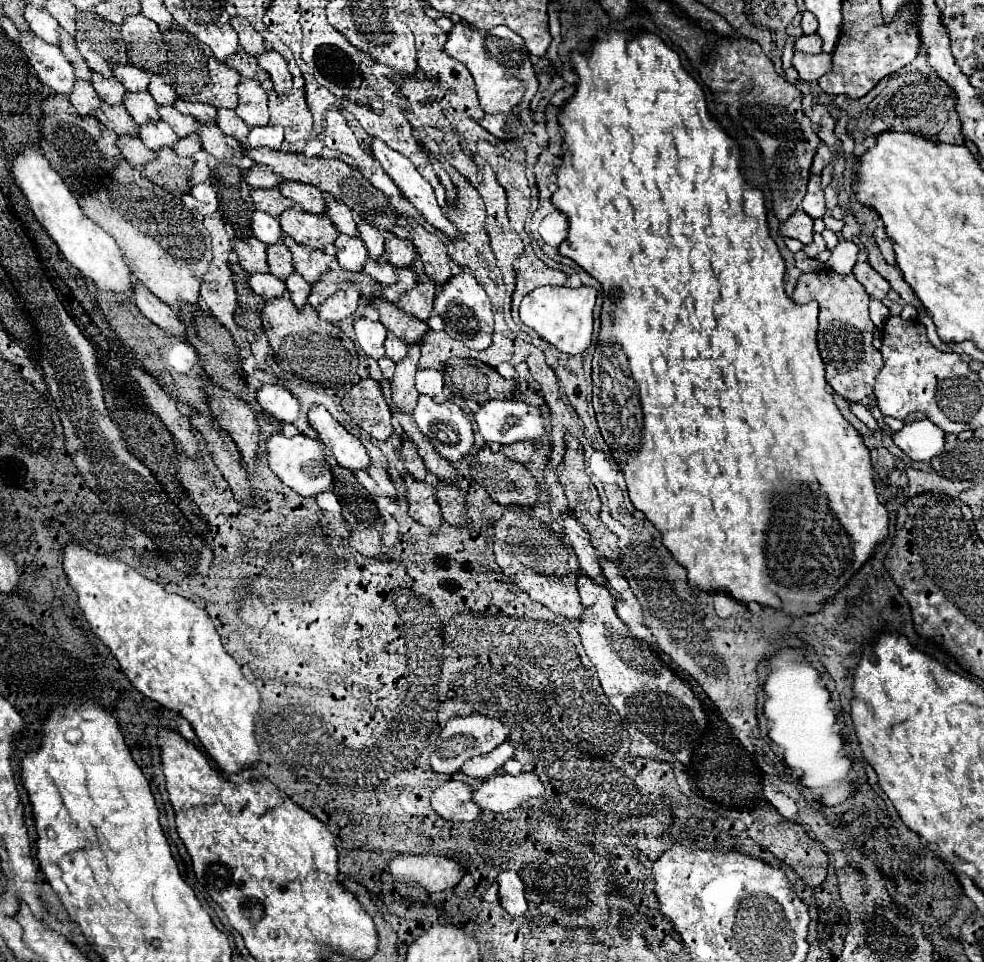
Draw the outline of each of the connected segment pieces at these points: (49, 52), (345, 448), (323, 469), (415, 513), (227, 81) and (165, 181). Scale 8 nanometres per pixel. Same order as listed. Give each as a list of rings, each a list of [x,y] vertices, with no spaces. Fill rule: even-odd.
[[[22,31],[20,33],[20,47],[26,53],[30,65],[32,59],[38,63],[36,73],[38,77],[42,77],[42,81],[46,81],[48,87],[52,87],[54,91],[62,91],[62,93],[70,93],[72,85],[74,85],[74,69],[68,61],[64,61],[62,51],[58,45],[50,45],[46,41],[42,41],[40,37],[36,37],[30,31]]]
[[[322,405],[310,407],[308,423],[318,433],[318,439],[326,443],[328,451],[338,461],[338,465],[350,471],[366,469],[370,465],[370,457],[364,445],[354,435],[350,435]]]
[[[282,433],[270,435],[266,439],[266,451],[268,451],[268,465],[278,475],[278,479],[292,487],[296,493],[304,497],[316,497],[322,491],[332,489],[332,467],[322,451],[322,443],[318,439],[310,439],[302,433],[296,433],[292,437],[286,437]]]
[[[410,473],[402,475],[404,483],[406,483],[406,501],[408,501],[408,515],[412,515],[412,519],[416,519],[418,523],[430,527],[430,529],[438,529],[442,523],[442,515],[440,515],[440,507],[436,503],[436,489],[434,485],[426,483],[426,481],[416,481],[414,477],[410,477]]]
[[[162,29],[162,39],[168,49],[168,79],[174,83],[176,93],[184,101],[202,101],[210,103],[214,107],[228,107],[234,109],[238,105],[238,93],[236,85],[240,81],[240,75],[236,69],[228,67],[226,63],[220,63],[208,45],[188,35],[184,29]],[[178,33],[178,37],[176,37]],[[172,49],[172,51],[170,51]]]
[[[160,149],[156,153],[156,159],[150,161],[150,165],[144,165],[142,173],[156,181],[158,189],[166,189],[170,197],[182,197],[182,193],[190,191],[190,173],[192,173],[194,161],[190,157],[178,157],[172,149]]]

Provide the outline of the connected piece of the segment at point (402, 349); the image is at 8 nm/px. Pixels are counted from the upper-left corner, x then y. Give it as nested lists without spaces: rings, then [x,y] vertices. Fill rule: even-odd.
[[[388,335],[384,341],[384,349],[386,349],[386,357],[390,357],[392,361],[400,361],[402,357],[406,357],[406,343],[394,335]]]

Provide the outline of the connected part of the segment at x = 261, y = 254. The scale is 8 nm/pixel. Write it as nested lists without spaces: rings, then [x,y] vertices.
[[[234,237],[232,241],[232,249],[238,255],[238,263],[248,273],[268,273],[266,245],[262,245],[254,237]]]

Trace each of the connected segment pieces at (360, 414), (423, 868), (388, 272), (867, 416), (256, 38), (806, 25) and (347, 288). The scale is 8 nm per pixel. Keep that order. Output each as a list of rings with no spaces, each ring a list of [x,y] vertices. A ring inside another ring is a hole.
[[[370,377],[362,379],[342,397],[342,409],[372,439],[386,441],[392,435],[390,407],[382,397],[380,385]]]
[[[398,855],[388,869],[396,881],[422,885],[430,893],[454,889],[466,873],[458,861],[436,855]]]
[[[368,257],[366,265],[364,265],[364,273],[370,275],[372,279],[376,279],[378,283],[382,283],[384,287],[386,285],[394,285],[394,279],[396,279],[396,269],[382,257],[378,261]]]
[[[850,403],[850,411],[866,425],[866,427],[870,427],[872,431],[876,431],[878,429],[878,423],[876,423],[876,419],[872,417],[872,413],[862,405],[862,403]]]
[[[232,17],[230,23],[232,23],[232,27],[236,29],[236,33],[238,33],[238,37],[240,37],[240,47],[242,47],[246,53],[250,53],[250,55],[264,53],[266,47],[264,47],[262,35],[260,35],[246,19],[242,19],[242,17]]]
[[[804,11],[802,15],[802,29],[804,29],[804,35],[812,35],[818,29],[818,21],[810,11]]]
[[[346,281],[338,291],[332,293],[332,297],[328,297],[318,307],[318,315],[330,323],[342,321],[342,319],[354,315],[354,311],[358,309],[358,301],[360,301],[358,287],[352,281]]]

